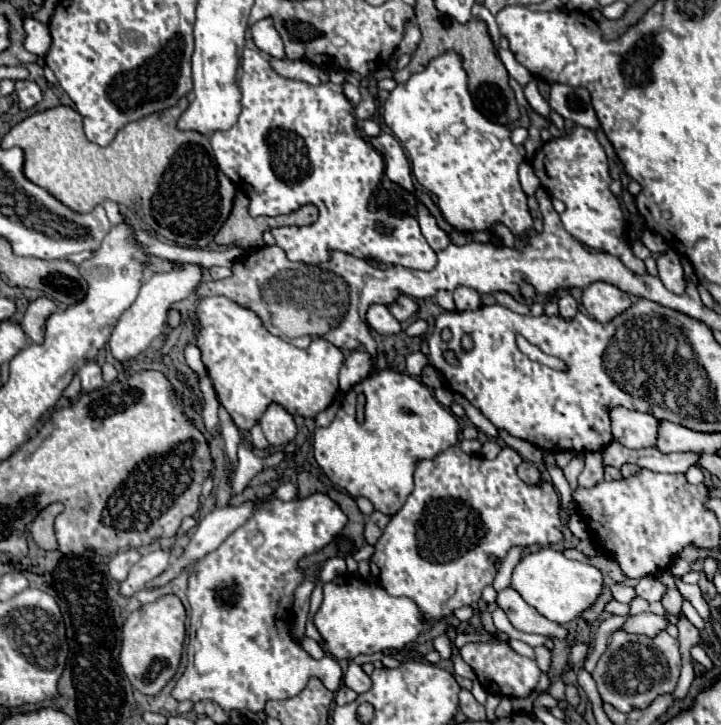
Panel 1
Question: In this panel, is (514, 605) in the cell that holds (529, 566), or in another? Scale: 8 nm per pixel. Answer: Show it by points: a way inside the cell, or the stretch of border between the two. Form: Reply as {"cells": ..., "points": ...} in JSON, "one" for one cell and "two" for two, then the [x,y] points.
{"cells":"two","points":[[510,587],[520,594],[528,606],[535,608],[538,614],[564,627]]}

